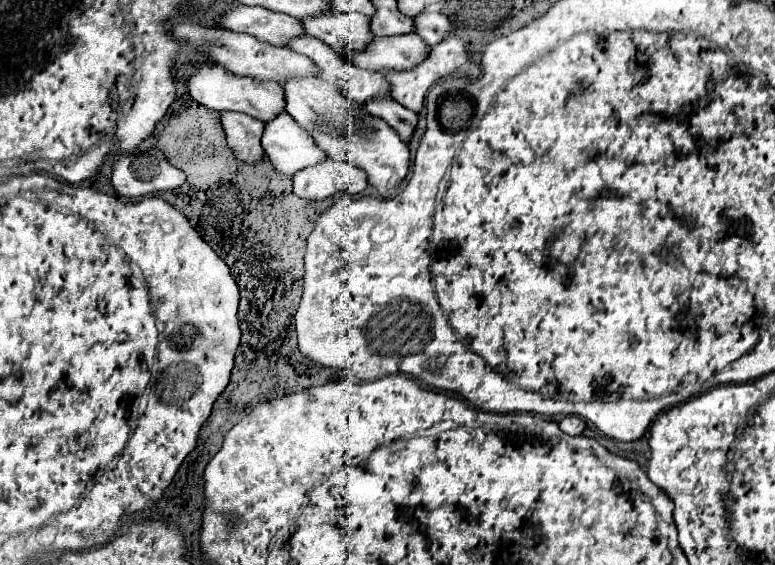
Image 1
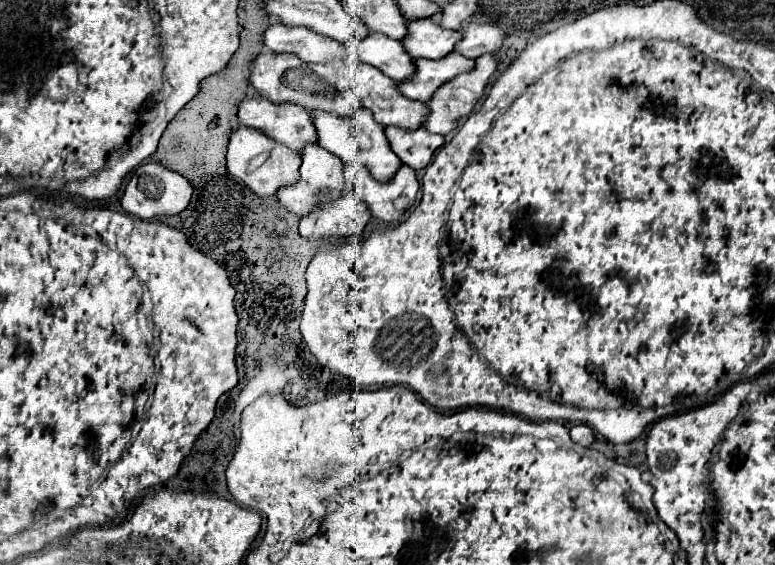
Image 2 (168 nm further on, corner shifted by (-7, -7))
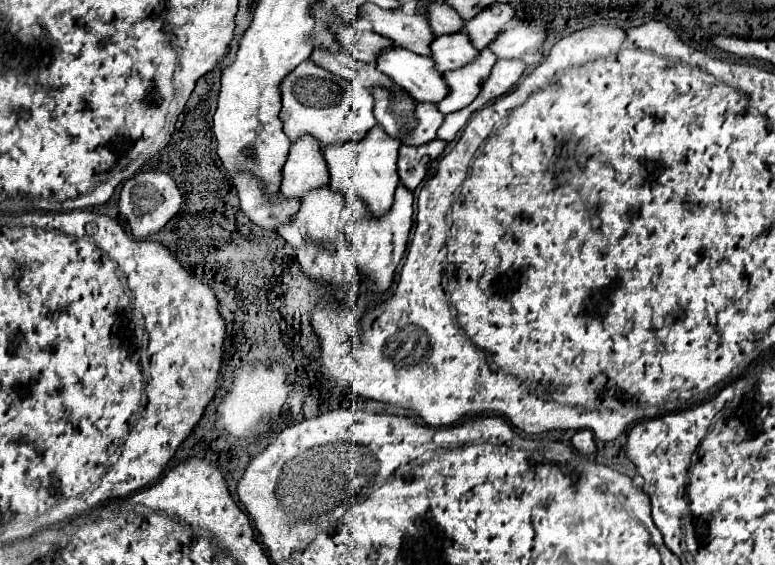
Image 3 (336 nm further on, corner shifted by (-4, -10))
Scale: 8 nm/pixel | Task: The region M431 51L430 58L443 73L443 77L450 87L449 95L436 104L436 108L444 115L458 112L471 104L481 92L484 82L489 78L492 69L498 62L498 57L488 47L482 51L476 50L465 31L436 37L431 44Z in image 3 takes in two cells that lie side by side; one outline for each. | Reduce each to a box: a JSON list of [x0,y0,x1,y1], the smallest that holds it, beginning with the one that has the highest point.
[[430,31,480,73],[436,47,498,115]]

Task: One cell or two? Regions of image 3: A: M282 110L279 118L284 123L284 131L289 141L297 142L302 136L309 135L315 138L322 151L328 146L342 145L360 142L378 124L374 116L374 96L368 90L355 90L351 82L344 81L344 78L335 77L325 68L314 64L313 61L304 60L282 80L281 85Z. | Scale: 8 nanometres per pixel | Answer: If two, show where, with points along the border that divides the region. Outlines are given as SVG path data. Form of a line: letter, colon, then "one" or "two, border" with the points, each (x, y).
A: one

